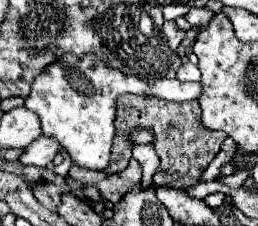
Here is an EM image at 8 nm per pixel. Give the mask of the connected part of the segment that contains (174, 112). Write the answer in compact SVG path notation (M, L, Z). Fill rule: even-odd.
M125 94L121 100L117 100L117 136L113 140L113 164L105 170L105 174L115 174L124 170L132 158L132 144L129 134L135 128L149 128L153 132L153 144L157 148L157 154L161 158L159 170L153 176L153 182L157 188L187 188L199 182L203 170L209 166L209 162L217 156L223 140L227 138L225 132L209 132L201 124L201 110L199 102L169 102L155 96L137 96L137 94Z

